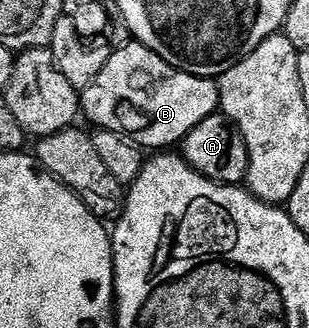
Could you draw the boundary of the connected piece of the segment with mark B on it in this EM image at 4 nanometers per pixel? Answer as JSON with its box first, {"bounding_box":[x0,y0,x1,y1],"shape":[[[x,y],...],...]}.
{"bounding_box":[80,40,221,152],"shape":[[[136,40],[118,45],[110,53],[103,72],[80,95],[81,114],[94,122],[96,129],[122,134],[149,152],[176,147],[195,124],[218,113],[221,105],[221,87],[214,79],[176,70]]]}

